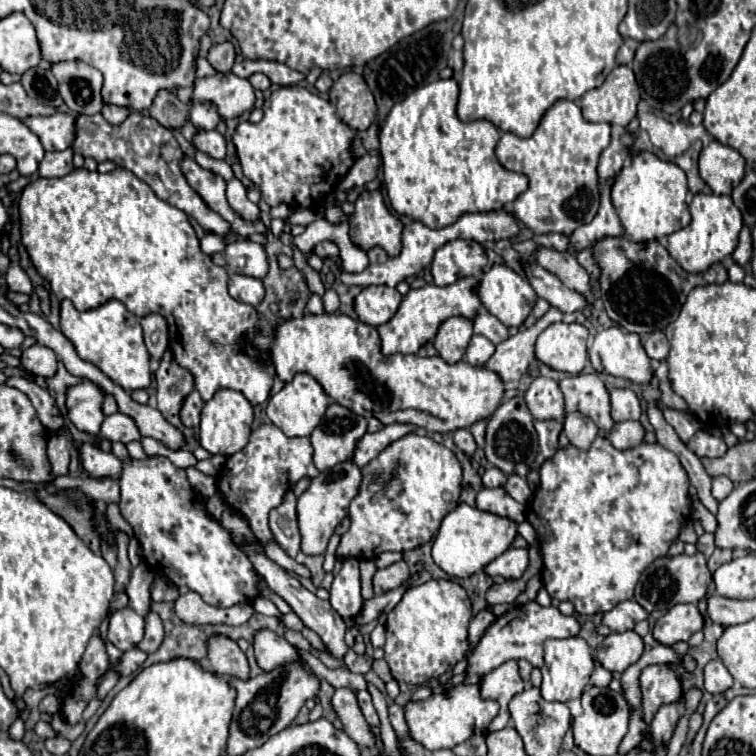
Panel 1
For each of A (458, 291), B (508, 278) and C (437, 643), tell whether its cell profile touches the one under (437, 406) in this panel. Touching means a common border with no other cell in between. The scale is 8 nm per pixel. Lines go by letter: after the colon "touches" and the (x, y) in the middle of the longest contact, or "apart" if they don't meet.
A: touches (392, 353)
B: apart
C: apart

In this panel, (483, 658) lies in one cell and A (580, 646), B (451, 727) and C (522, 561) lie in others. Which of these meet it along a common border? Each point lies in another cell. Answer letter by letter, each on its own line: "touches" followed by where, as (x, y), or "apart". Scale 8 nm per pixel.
A: touches (550, 639)
B: touches (472, 682)
C: apart

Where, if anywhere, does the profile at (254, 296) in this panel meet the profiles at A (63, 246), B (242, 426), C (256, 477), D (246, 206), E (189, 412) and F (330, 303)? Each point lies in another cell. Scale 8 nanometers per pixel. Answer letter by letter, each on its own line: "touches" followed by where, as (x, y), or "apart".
A: touches (235, 298)
B: apart
C: apart
D: apart
E: apart
F: apart

